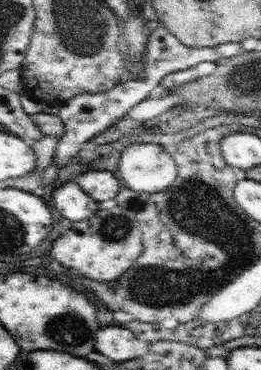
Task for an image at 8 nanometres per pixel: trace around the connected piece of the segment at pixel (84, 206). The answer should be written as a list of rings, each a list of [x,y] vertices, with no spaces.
[[[76,180],[67,182],[54,190],[54,208],[68,220],[86,220],[99,211],[99,203],[80,188]]]

